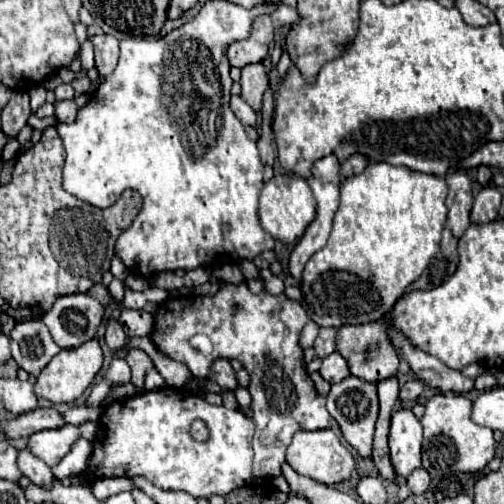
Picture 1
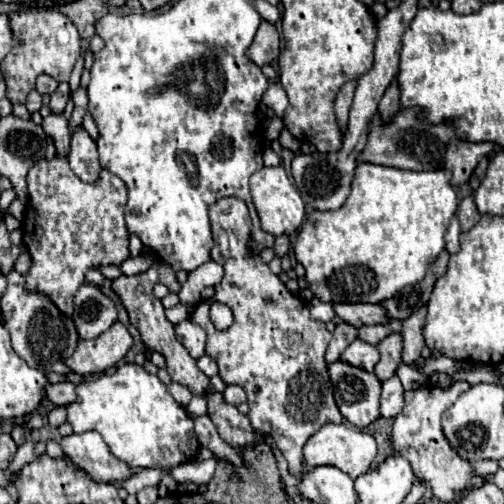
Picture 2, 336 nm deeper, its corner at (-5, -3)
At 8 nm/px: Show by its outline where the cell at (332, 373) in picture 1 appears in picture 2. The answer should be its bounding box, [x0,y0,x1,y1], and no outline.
[340,340,380,372]

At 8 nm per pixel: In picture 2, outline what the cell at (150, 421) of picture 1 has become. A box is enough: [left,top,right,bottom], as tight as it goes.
[68,364,200,470]

